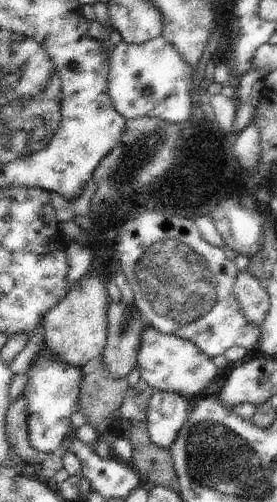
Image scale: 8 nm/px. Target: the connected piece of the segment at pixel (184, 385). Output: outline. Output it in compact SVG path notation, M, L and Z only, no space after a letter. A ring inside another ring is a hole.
M148 326L144 332L139 361L141 376L150 386L164 392L178 392L186 398L202 396L218 380L218 364L197 344L176 334L162 334L154 326Z

